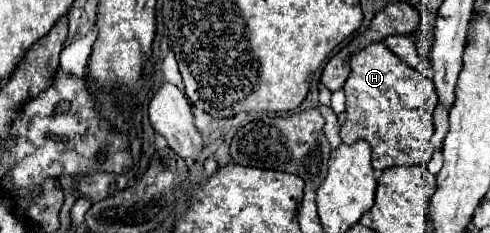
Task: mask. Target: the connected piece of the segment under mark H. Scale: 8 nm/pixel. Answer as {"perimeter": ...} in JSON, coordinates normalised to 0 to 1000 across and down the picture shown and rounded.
{"perimeter":[[[782,176],[757,185],[716,245],[716,322],[700,391],[708,416],[708,511],[696,536],[696,597],[704,622],[749,597],[761,631],[761,725],[855,708],[880,682],[888,365],[843,288],[831,288]]]}

